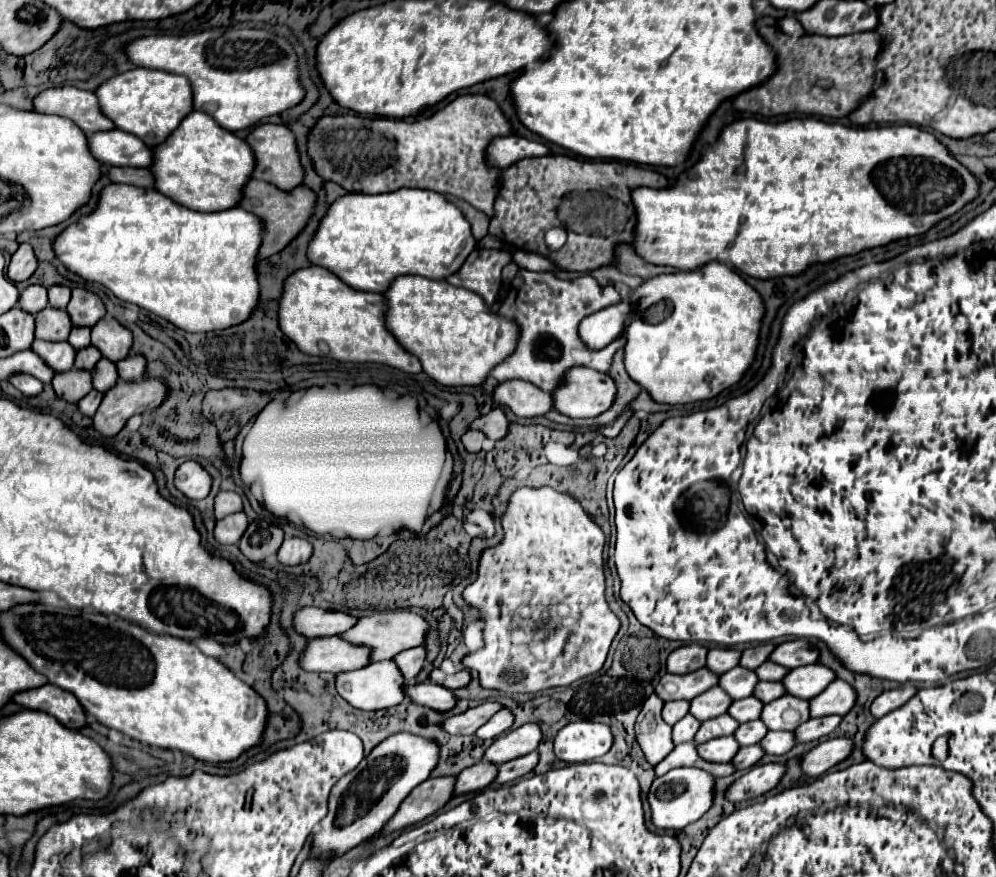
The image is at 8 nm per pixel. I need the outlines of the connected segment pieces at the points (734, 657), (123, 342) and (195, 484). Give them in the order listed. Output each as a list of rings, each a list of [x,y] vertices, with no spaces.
[[[716,647],[716,649],[710,649],[710,651],[708,651],[706,667],[708,667],[710,671],[716,671],[716,675],[722,675],[722,673],[726,673],[728,669],[736,667],[738,661],[740,661],[740,651]]]
[[[100,321],[92,327],[92,345],[102,353],[102,357],[118,363],[128,357],[132,347],[132,333],[118,321]]]
[[[196,461],[182,463],[174,473],[174,487],[192,501],[204,499],[210,491],[210,485],[210,475]]]

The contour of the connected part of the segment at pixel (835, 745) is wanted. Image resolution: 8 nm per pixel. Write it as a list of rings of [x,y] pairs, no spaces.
[[[836,737],[836,739],[822,741],[814,749],[810,749],[806,755],[802,755],[800,771],[806,777],[820,777],[830,767],[834,767],[836,763],[846,759],[850,755],[850,751],[852,751],[852,741],[850,739]]]

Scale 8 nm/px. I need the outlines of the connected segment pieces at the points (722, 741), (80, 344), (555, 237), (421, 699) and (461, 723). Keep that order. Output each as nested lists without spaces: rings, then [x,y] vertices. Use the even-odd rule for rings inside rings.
[[[720,737],[720,739],[712,739],[708,743],[698,745],[698,755],[712,763],[728,763],[738,749],[740,747],[734,737]]]
[[[74,327],[70,337],[68,337],[68,343],[80,351],[84,347],[90,347],[90,329],[88,327]]]
[[[562,227],[552,228],[545,233],[545,243],[551,251],[560,249],[566,240],[567,233]]]
[[[432,681],[404,685],[404,697],[410,699],[412,703],[416,703],[416,705],[426,705],[426,707],[436,709],[436,711],[448,711],[456,703],[450,689],[440,687]]]
[[[486,701],[478,707],[472,707],[464,713],[458,713],[458,715],[444,719],[444,731],[448,731],[450,735],[474,735],[476,729],[480,725],[484,725],[500,709],[502,709],[500,703]]]

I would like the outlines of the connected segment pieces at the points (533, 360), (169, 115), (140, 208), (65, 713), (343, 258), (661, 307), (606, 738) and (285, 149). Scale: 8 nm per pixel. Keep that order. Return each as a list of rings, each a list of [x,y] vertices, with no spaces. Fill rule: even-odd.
[[[520,269],[512,279],[512,289],[514,299],[506,301],[498,309],[498,315],[512,319],[518,325],[520,335],[512,355],[508,355],[504,363],[498,363],[490,371],[496,381],[524,379],[534,383],[542,391],[552,391],[560,383],[562,375],[574,365],[586,365],[604,373],[608,371],[612,355],[624,345],[624,339],[610,343],[610,347],[602,351],[586,351],[584,343],[578,339],[578,323],[584,317],[622,301],[612,285],[602,287],[590,275],[580,275],[576,279],[566,281],[556,277],[552,271]],[[574,351],[584,351],[584,359],[574,359]]]
[[[136,67],[110,77],[94,89],[94,95],[98,99],[100,111],[114,123],[116,129],[132,133],[148,147],[154,147],[162,143],[192,111],[192,93],[188,87],[188,79],[180,75]]]
[[[106,185],[92,213],[82,215],[54,237],[56,259],[72,273],[110,289],[120,301],[134,303],[188,333],[218,331],[248,319],[258,301],[256,253],[262,239],[260,219],[238,207],[200,213],[174,203],[152,189]]]
[[[50,683],[38,687],[38,689],[20,691],[12,699],[26,709],[44,711],[44,713],[56,717],[62,725],[66,725],[70,729],[80,729],[86,725],[84,709],[78,703],[78,699],[72,693],[68,693],[60,687],[54,687]]]
[[[426,189],[338,197],[322,217],[308,245],[308,259],[358,291],[382,293],[398,275],[446,279],[476,249],[470,223],[444,195]]]
[[[712,261],[694,271],[656,275],[632,289],[628,301],[634,307],[634,313],[624,331],[624,367],[656,403],[678,405],[716,397],[726,387],[738,383],[750,367],[758,345],[764,305],[760,295],[728,265]]]
[[[568,723],[554,739],[554,755],[560,761],[580,763],[602,757],[612,747],[612,733],[602,723]]]
[[[272,123],[256,125],[250,129],[250,133],[244,141],[250,145],[250,149],[256,157],[252,177],[266,181],[266,183],[270,183],[282,191],[292,191],[294,187],[298,187],[302,183],[302,167],[300,167],[300,159],[296,153],[294,137],[284,125],[272,125]]]

